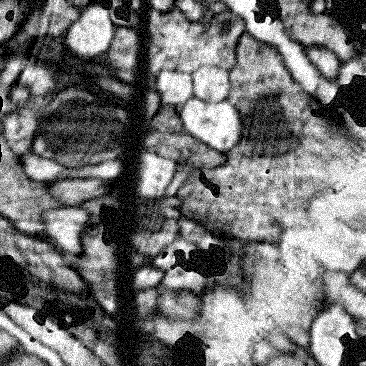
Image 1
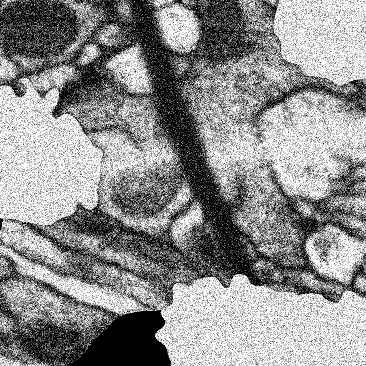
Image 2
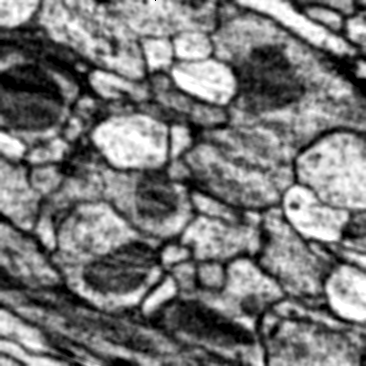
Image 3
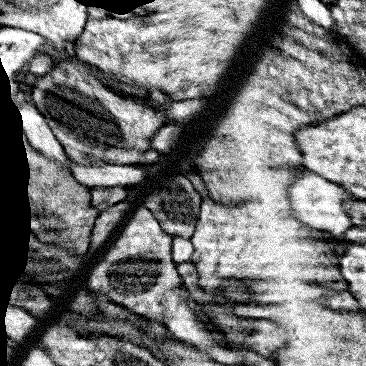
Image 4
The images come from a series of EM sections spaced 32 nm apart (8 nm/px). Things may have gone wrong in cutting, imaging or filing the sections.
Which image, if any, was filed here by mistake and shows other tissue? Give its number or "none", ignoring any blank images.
none

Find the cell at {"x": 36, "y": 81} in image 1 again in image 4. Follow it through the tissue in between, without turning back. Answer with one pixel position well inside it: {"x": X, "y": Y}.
{"x": 43, "y": 64}

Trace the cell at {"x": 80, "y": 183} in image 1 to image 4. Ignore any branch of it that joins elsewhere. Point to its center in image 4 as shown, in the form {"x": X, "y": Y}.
{"x": 104, "y": 197}

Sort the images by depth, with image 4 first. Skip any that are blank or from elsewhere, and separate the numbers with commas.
4, 2, 3, 1

